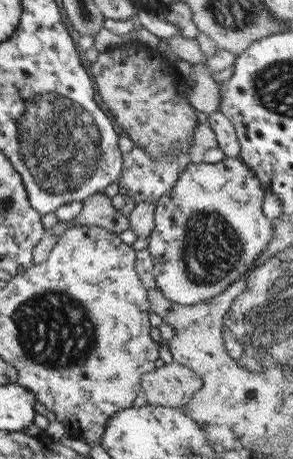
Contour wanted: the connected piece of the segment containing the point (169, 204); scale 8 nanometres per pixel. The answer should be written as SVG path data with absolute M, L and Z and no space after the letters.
M223 157L215 163L189 163L177 176L171 190L154 205L153 230L149 232L149 251L153 278L161 295L173 304L196 305L228 288L243 273L252 270L255 257L271 239L271 220L263 215L261 202L266 191L253 171L239 157Z

